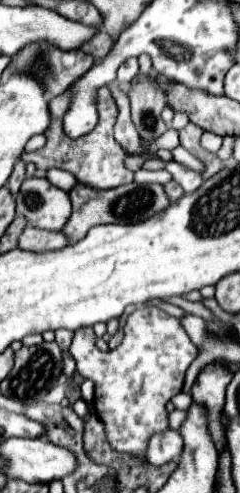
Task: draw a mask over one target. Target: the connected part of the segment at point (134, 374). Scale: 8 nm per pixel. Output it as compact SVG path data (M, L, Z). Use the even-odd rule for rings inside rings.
M155 305L139 307L125 323L125 339L109 353L103 353L95 345L93 327L77 329L71 343L71 355L77 361L77 373L95 383L93 407L105 425L109 445L133 455L135 459L147 459L147 443L153 435L169 429L167 401L183 387L185 371L197 357L197 347L185 335L181 323L157 309Z

